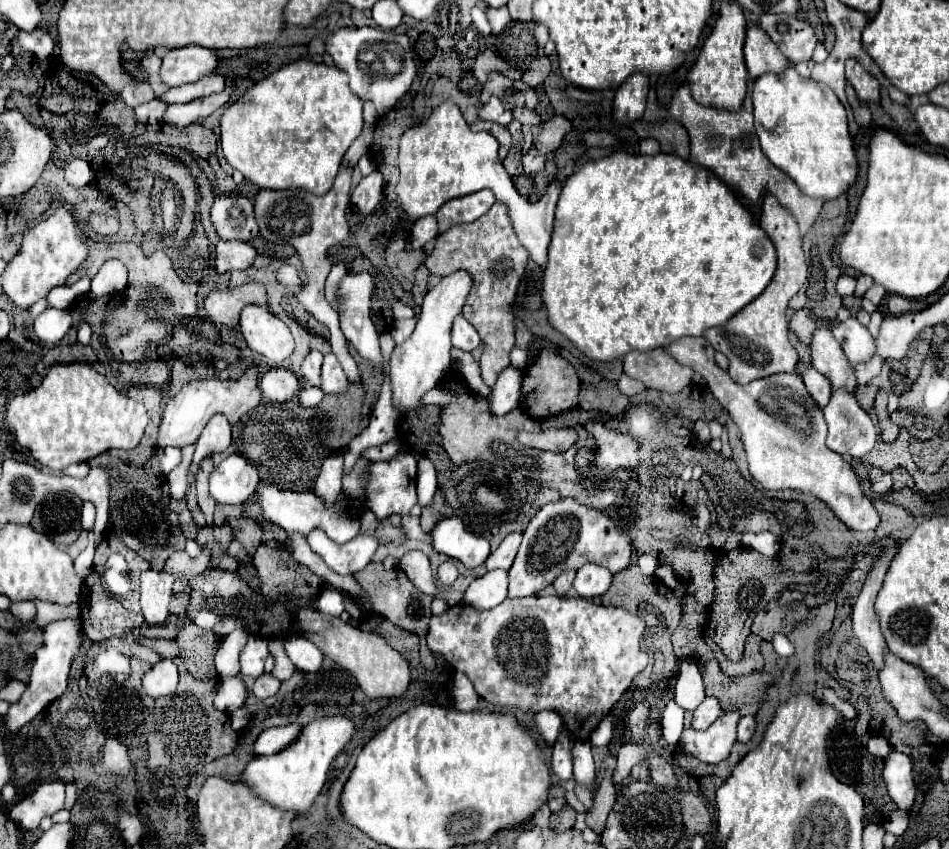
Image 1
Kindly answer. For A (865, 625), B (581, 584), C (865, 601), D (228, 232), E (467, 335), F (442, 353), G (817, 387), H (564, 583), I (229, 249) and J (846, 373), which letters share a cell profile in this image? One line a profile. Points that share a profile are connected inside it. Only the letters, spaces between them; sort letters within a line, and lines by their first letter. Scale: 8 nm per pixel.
A C
B
D
E
F
G
H
I
J

